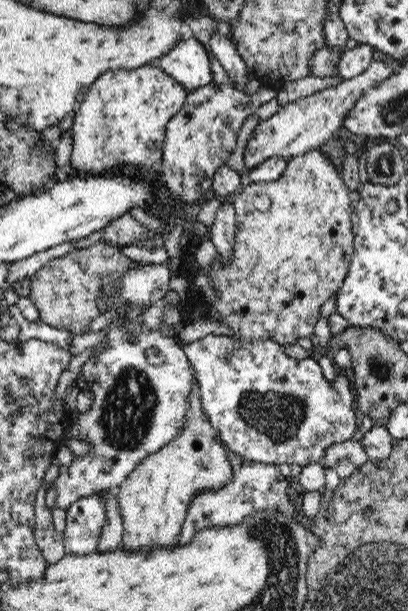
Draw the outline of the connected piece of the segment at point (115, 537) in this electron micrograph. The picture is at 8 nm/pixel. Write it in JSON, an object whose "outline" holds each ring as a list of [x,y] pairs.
{"outline":[[[103,494],[103,497],[105,497],[105,508],[107,509],[107,524],[105,524],[96,546],[96,552],[101,554],[121,548],[124,536],[124,527],[116,496]]]}

